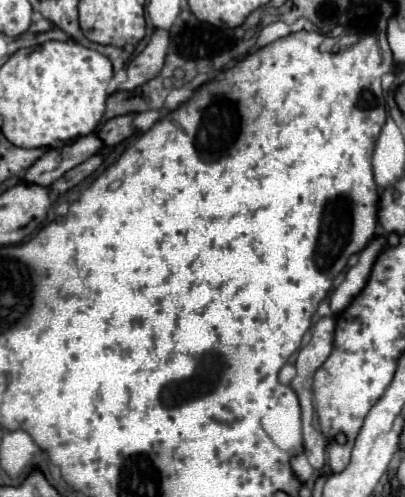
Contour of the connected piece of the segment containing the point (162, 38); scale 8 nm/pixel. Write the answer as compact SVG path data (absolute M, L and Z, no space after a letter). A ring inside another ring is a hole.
M156 30L146 44L146 48L126 66L128 80L118 86L118 90L134 90L154 78L162 66L164 66L164 56L168 50L168 32L166 30Z

